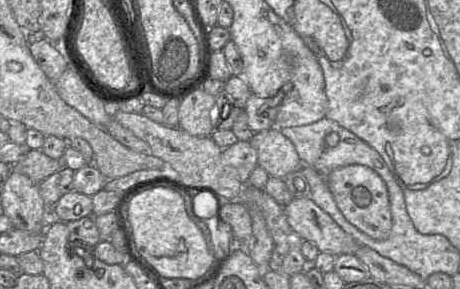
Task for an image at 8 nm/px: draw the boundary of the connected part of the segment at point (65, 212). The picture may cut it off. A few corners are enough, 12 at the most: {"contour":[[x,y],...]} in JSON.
{"contour":[[70,191],[53,207],[50,219],[63,222],[93,214],[92,196]]}

